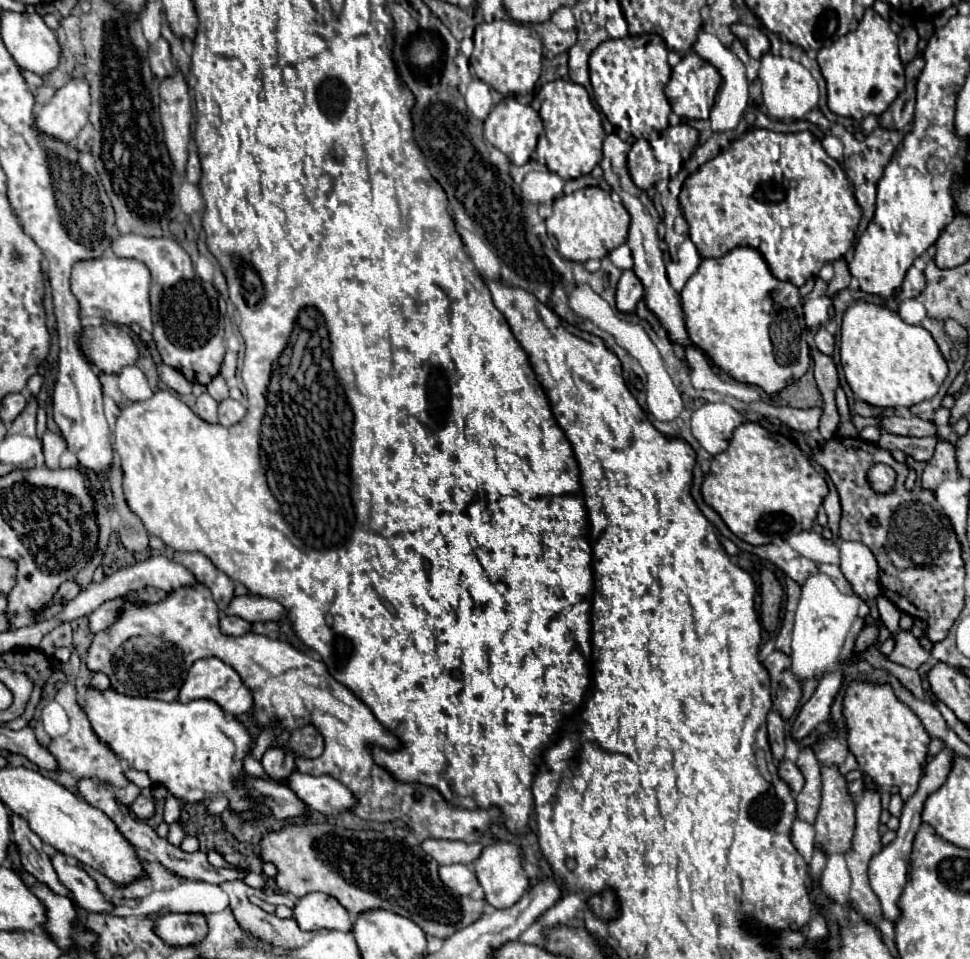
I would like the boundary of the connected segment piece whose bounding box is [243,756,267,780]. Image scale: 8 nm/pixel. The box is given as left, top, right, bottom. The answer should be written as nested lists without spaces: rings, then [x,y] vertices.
[[[245,756],[245,758],[243,758],[243,770],[245,770],[247,774],[253,774],[253,776],[259,776],[259,778],[265,778],[265,780],[267,780],[267,774],[263,772],[261,762],[255,760],[253,756]]]

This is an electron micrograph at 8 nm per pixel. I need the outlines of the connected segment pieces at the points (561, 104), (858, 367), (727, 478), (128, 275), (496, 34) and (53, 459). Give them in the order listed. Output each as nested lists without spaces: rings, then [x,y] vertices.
[[[553,80],[541,86],[537,98],[541,100],[539,116],[543,120],[549,140],[549,148],[545,152],[547,168],[555,170],[563,178],[577,178],[589,174],[601,162],[601,148],[607,134],[601,126],[601,116],[591,104],[587,90],[571,80]]]
[[[855,302],[847,308],[841,328],[841,366],[851,386],[853,394],[865,400],[871,406],[895,408],[895,406],[913,406],[923,400],[931,400],[943,380],[947,378],[947,364],[941,356],[935,340],[923,326],[905,324],[897,312],[891,312],[885,306],[875,306],[867,302]]]
[[[743,422],[733,432],[733,438],[729,440],[729,448],[711,460],[711,472],[705,476],[701,484],[703,500],[723,518],[723,522],[729,526],[729,530],[741,538],[747,544],[771,544],[775,538],[787,540],[793,534],[799,534],[803,530],[811,530],[817,510],[825,496],[829,494],[825,478],[817,472],[815,464],[809,460],[809,456],[793,444],[789,438],[771,438],[769,432],[753,422]]]
[[[101,256],[93,260],[79,260],[71,274],[71,292],[79,302],[79,316],[99,316],[111,324],[139,324],[151,332],[151,306],[149,306],[151,276],[143,262],[119,256]]]
[[[505,20],[483,22],[475,27],[473,42],[475,50],[471,54],[471,66],[479,80],[505,96],[523,96],[533,92],[535,82],[541,76],[543,58],[543,42],[533,28]]]
[[[47,430],[43,434],[43,454],[45,454],[45,466],[49,468],[59,468],[59,458],[63,454],[65,440],[61,434]]]

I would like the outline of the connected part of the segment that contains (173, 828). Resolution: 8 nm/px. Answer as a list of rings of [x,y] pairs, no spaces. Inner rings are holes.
[[[173,822],[173,824],[169,826],[169,836],[167,836],[167,840],[169,840],[173,846],[181,846],[183,838],[185,838],[185,832],[183,832],[181,824],[179,824],[179,822]]]

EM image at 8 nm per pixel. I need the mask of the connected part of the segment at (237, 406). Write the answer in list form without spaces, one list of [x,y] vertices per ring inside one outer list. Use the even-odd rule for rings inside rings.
[[[227,398],[219,404],[219,424],[223,426],[237,424],[245,414],[247,414],[247,408],[233,398]]]

